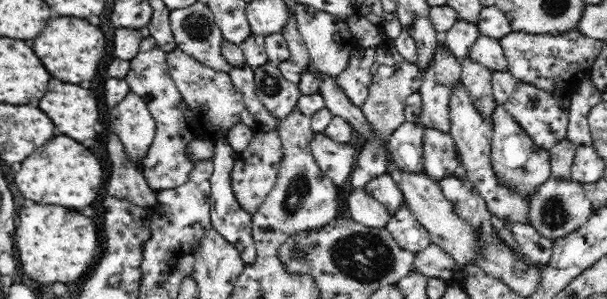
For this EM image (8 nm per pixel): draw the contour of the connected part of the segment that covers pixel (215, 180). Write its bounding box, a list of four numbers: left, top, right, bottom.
[210,138,257,264]

